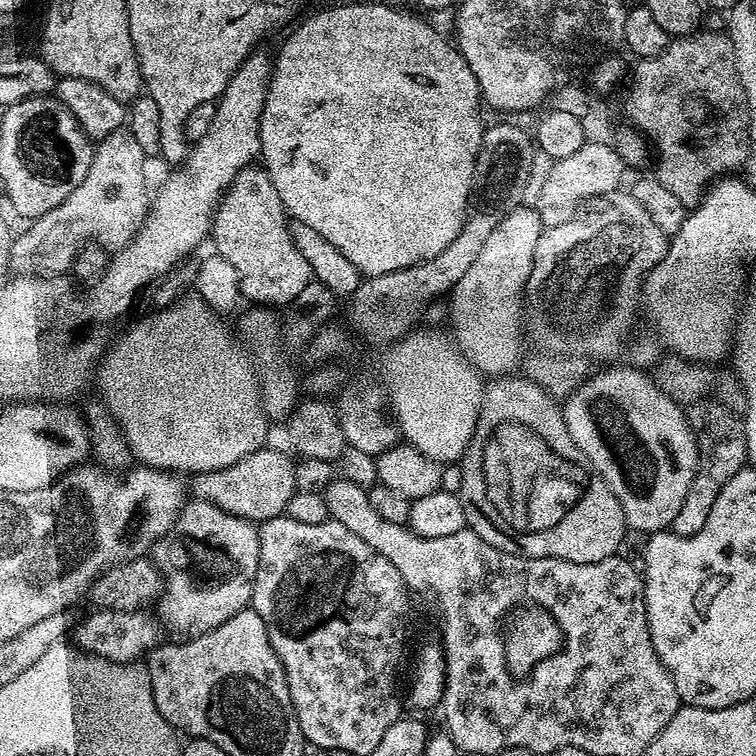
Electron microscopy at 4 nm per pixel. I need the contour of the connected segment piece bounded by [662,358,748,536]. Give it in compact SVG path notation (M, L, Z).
M672 358L663 365L662 387L684 409L684 417L692 425L700 447L700 462L696 478L686 494L686 502L682 502L682 510L678 510L670 531L675 536L693 536L702 530L702 526L706 526L710 506L714 506L714 498L718 498L724 481L739 468L745 467L748 460L744 421L748 398L744 395L741 381L735 375L732 377L730 373L723 372L720 366L697 362L692 358L680 359L684 360Z

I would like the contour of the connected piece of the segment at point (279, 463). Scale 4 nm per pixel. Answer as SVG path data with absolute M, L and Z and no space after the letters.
M273 446L260 448L254 454L246 454L234 466L226 466L222 470L202 472L190 484L190 492L195 499L210 500L219 508L233 512L253 522L263 522L275 516L285 515L288 503L298 491L296 483L297 461L291 460L284 452Z

